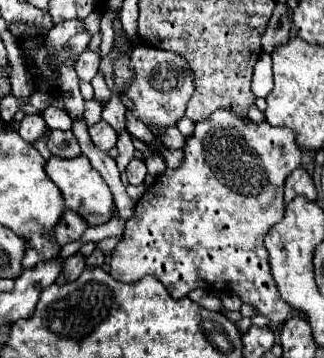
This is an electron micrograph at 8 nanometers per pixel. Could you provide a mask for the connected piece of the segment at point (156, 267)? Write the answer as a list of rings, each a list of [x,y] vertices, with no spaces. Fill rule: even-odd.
[[[218,109],[208,121],[196,123],[194,135],[186,139],[184,163],[178,169],[166,169],[158,175],[156,183],[136,203],[136,215],[126,221],[126,233],[112,251],[110,275],[120,283],[132,283],[152,275],[164,283],[174,299],[186,297],[196,287],[234,293],[244,303],[254,305],[260,315],[284,323],[294,317],[294,311],[280,299],[270,273],[264,237],[274,227],[274,221],[282,221],[284,217],[284,179],[298,165],[300,149],[290,129],[268,123],[244,123],[228,109]]]

